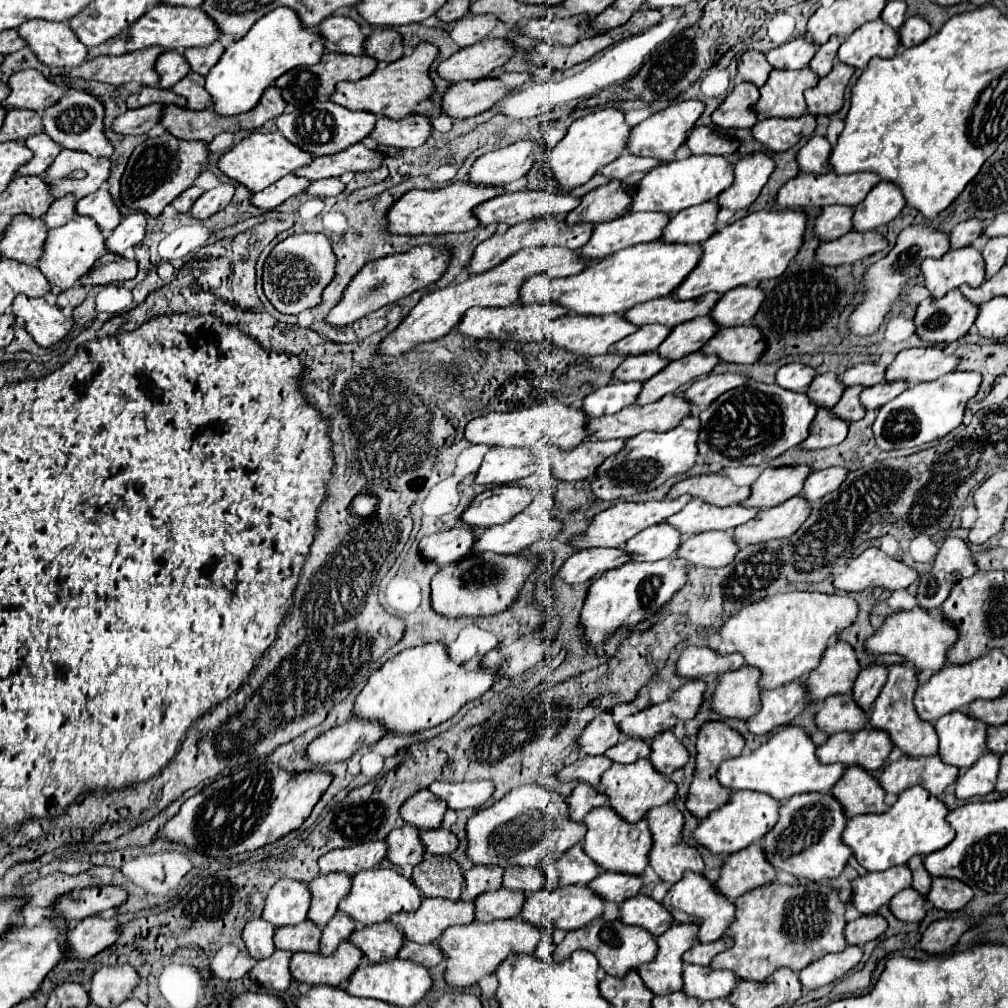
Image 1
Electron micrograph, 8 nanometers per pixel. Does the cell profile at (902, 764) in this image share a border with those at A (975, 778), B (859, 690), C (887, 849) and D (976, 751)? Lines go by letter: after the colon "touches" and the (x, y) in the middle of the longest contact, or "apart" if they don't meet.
A: touches (956, 779)
B: apart
C: touches (921, 787)
D: touches (947, 762)

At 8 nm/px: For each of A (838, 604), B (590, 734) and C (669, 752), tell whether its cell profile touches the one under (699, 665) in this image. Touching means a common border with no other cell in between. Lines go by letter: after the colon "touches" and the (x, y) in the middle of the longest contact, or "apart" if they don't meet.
A: touches (731, 653)
B: apart
C: apart

